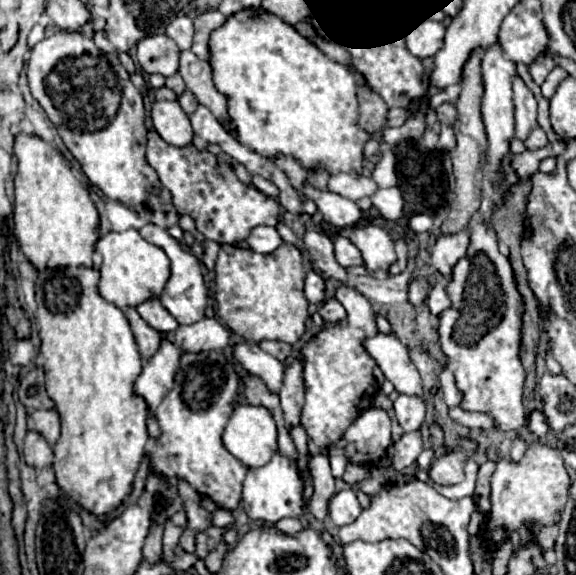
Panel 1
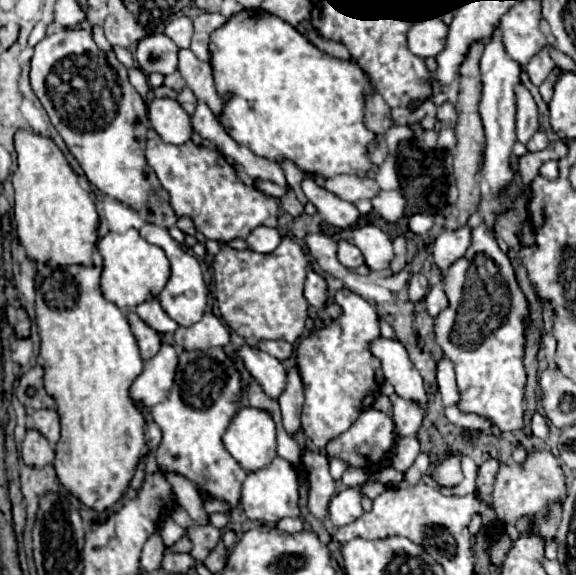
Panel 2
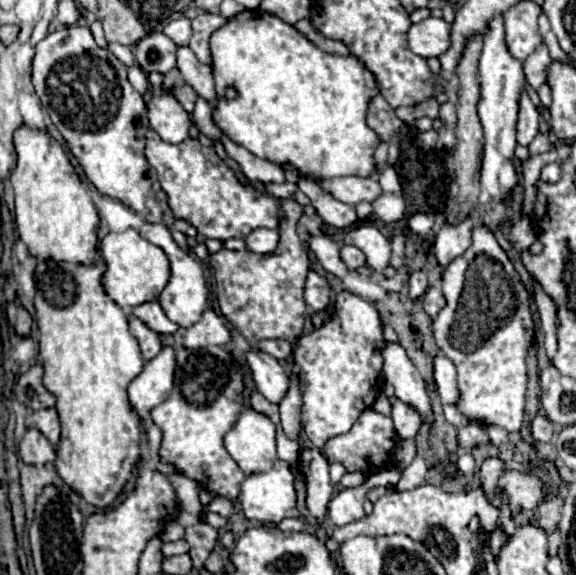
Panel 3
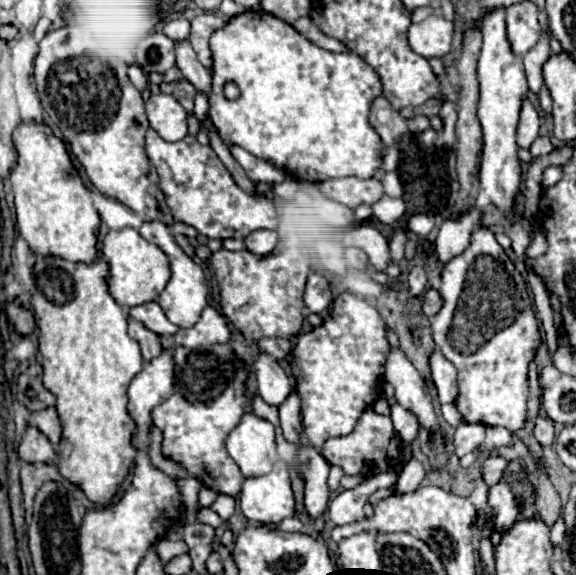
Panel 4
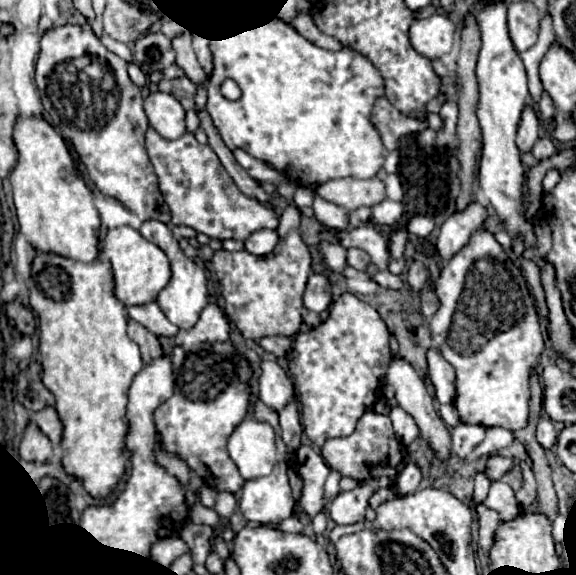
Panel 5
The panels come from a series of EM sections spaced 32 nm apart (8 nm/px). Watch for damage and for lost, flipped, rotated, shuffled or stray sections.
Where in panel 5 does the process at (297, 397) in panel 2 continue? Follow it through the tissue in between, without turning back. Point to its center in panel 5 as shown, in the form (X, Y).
(291, 426)

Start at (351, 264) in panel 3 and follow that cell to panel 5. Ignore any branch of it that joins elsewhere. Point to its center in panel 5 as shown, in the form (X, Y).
(361, 261)

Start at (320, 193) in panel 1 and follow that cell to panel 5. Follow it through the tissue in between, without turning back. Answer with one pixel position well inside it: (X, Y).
(333, 217)

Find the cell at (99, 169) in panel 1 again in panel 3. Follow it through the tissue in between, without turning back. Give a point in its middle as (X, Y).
(105, 133)

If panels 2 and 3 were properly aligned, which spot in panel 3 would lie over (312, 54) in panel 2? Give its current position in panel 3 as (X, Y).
(312, 54)

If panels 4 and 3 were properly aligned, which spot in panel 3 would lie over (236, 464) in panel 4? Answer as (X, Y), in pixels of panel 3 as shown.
(236, 464)

